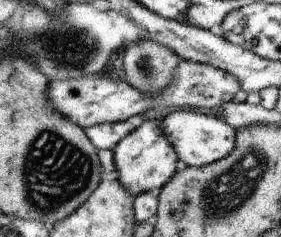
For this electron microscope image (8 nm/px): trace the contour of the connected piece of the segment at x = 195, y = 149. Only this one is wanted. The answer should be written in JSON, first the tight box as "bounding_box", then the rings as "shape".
{"bounding_box":[159,109,235,167],"shape":[[[190,109],[175,110],[159,121],[162,135],[174,147],[178,164],[183,167],[202,167],[214,163],[226,155],[230,155],[235,147],[235,127],[230,127],[226,121],[218,119],[218,116],[204,115]]]}

